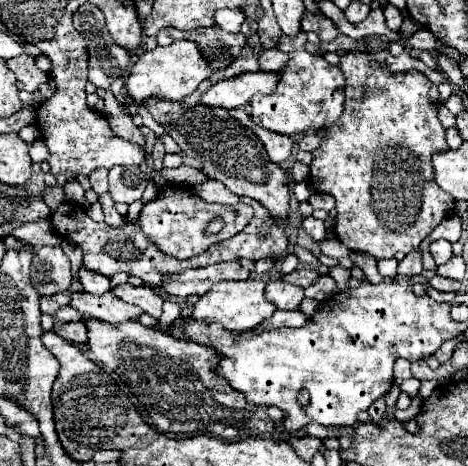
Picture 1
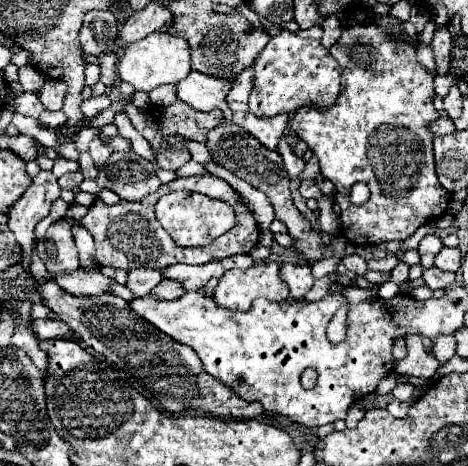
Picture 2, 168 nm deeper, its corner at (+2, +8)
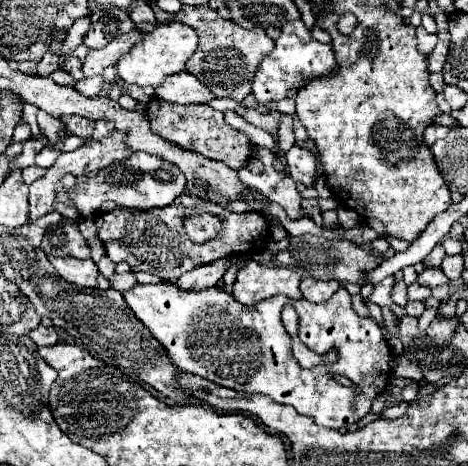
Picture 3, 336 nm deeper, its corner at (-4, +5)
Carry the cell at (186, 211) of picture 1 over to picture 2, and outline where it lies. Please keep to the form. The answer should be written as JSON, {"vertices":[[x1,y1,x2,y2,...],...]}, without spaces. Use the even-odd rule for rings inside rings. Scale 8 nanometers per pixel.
{"vertices":[[189,190,171,192,163,196,155,204,155,216,161,222,161,226,167,230,167,234,173,238,173,242,179,246,207,246,217,236,233,228,233,224,237,222,237,216,229,204,199,192,189,192]]}

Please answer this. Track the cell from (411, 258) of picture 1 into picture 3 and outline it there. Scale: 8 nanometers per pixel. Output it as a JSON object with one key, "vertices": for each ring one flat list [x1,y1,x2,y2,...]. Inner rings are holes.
{"vertices":[[397,281,395,283,395,287,391,291,391,299,393,299,395,305,405,307,405,303,407,303,407,285,405,285,405,281]]}

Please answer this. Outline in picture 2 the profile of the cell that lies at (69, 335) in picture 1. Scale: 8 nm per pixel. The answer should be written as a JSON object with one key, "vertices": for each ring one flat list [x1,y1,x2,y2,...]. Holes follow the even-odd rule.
{"vertices":[[45,318,45,320,35,320,33,322,33,332,37,334,39,340,49,340,49,338,71,338,73,332,69,332,69,326,57,318]]}

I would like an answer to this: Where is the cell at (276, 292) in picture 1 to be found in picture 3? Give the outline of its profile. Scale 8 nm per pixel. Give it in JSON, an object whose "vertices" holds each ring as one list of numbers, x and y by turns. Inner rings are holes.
{"vertices":[[303,279,301,281,301,293,307,301,313,303,323,303,327,299,331,299,331,295,341,287,339,281,317,281,317,279]]}

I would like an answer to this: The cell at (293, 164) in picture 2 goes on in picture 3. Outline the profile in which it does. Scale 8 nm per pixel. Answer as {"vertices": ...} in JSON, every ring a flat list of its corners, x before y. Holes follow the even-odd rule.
{"vertices":[[285,115,279,123,279,145,283,151,291,149,295,143,295,135,293,135,293,123,291,123,291,117]]}

